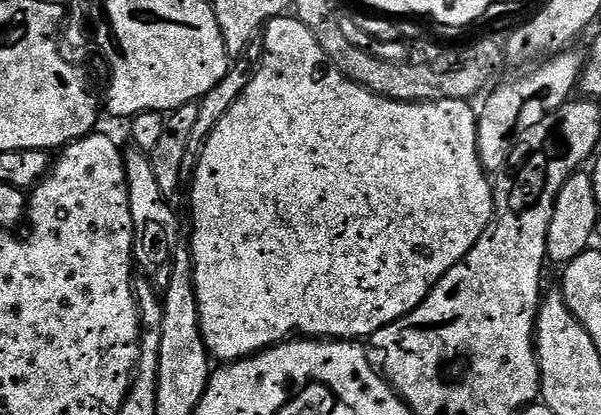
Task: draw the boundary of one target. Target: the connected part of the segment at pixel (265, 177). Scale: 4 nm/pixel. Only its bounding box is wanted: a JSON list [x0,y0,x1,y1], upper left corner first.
[190,16,494,364]

